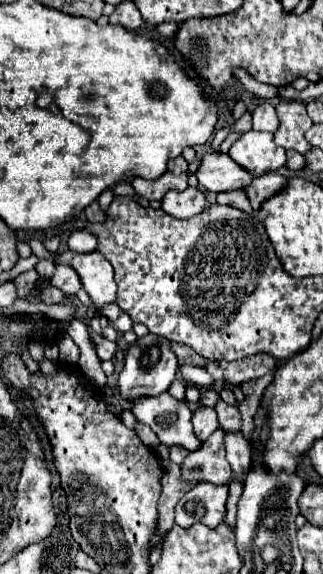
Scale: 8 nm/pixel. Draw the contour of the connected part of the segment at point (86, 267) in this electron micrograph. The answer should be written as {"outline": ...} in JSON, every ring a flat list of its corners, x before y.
{"outline":[[67,250,60,256,54,256,54,262,68,264,78,272,83,289,88,292,96,308,102,308,104,304,116,300,116,282,112,264,100,252,78,254]]}

